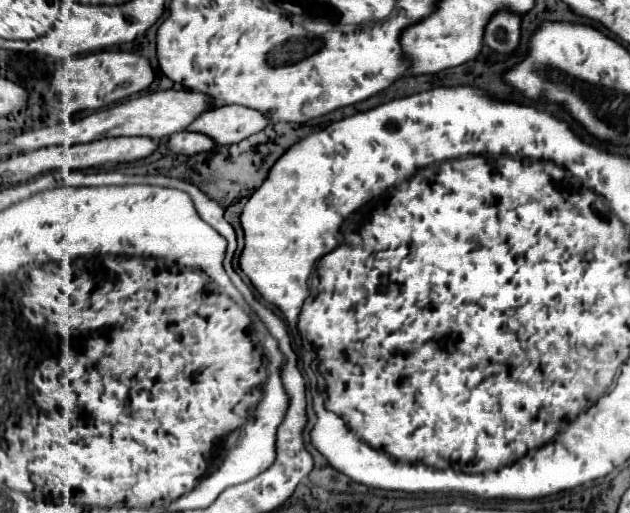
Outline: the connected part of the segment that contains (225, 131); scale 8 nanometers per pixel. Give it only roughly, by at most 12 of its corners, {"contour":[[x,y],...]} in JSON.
{"contour":[[226,105],[188,129],[232,145],[260,133],[270,113]]}

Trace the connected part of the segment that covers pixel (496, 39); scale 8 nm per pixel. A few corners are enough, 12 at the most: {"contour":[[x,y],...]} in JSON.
{"contour":[[496,11],[484,29],[484,43],[512,53],[520,41],[520,15]]}

